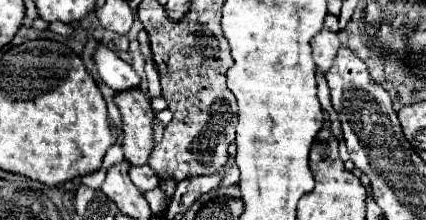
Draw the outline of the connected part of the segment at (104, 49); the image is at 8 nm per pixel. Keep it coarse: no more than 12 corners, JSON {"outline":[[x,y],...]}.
{"outline":[[106,44],[92,62],[114,92],[140,86],[140,76]]}

